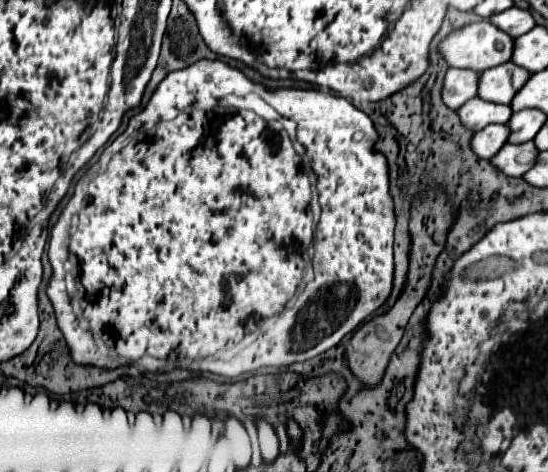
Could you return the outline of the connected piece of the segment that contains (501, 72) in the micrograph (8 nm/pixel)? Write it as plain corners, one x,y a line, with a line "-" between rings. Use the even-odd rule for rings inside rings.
515,63
491,67
479,77
479,97
485,101
509,105
511,97
515,97
515,91
527,83
527,77
531,77
531,73

